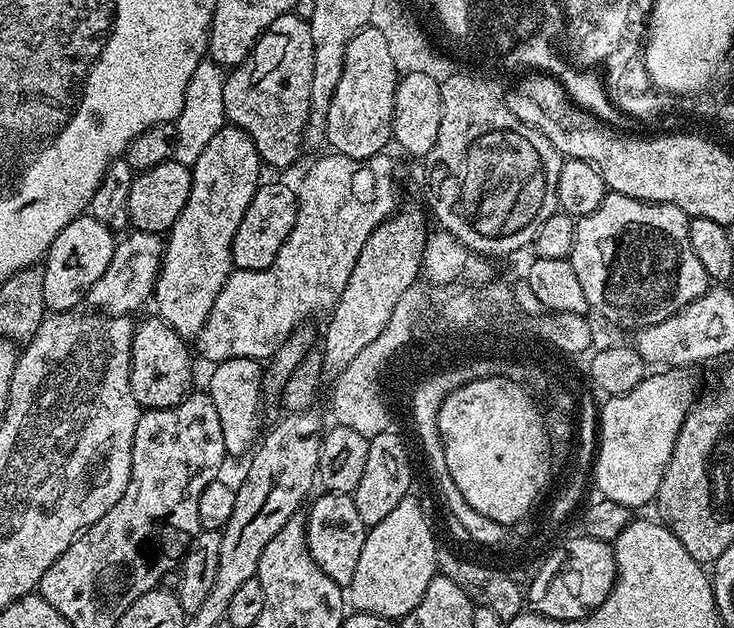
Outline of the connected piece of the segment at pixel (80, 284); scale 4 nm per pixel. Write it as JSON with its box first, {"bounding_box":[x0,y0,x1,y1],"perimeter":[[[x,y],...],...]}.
{"bounding_box":[42,214,118,312],"perimeter":[[[90,214],[79,216],[70,226],[66,226],[54,238],[48,247],[48,255],[42,261],[44,277],[42,291],[46,297],[48,312],[70,312],[79,309],[88,292],[106,274],[106,266],[110,266],[110,258],[114,258],[118,240],[113,229],[107,228]]]}

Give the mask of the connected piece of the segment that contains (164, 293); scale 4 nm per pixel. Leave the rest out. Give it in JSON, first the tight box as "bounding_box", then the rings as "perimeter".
{"bounding_box":[154,126,262,338],"perimeter":[[[225,126],[206,142],[198,162],[191,165],[192,189],[190,198],[186,198],[186,206],[182,206],[182,214],[174,222],[174,226],[166,233],[164,259],[160,262],[160,273],[156,275],[154,289],[155,311],[161,320],[165,320],[176,333],[185,338],[200,335],[202,326],[210,314],[210,306],[214,306],[214,298],[218,298],[218,290],[226,282],[226,278],[234,271],[232,262],[232,243],[234,234],[238,234],[238,226],[242,226],[242,218],[254,198],[256,189],[262,183],[260,177],[262,161],[254,142],[241,128]]]}

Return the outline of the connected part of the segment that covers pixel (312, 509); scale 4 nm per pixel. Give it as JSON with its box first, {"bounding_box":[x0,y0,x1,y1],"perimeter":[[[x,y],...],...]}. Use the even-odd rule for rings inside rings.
{"bounding_box":[306,491,368,586],"perimeter":[[[321,491],[319,495],[316,501],[313,499],[307,505],[308,512],[306,508],[306,536],[310,556],[314,558],[314,562],[318,562],[327,576],[334,578],[336,584],[347,586],[354,578],[354,570],[358,567],[358,557],[362,555],[368,529],[364,527],[351,495],[325,491]]]}

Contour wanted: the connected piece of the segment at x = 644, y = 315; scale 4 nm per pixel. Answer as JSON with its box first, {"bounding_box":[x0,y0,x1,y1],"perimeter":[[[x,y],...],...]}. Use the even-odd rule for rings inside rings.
{"bounding_box":[570,191,710,329],"perimeter":[[[614,191],[594,210],[594,214],[581,216],[576,222],[574,250],[570,257],[574,274],[586,293],[589,309],[601,312],[616,324],[632,324],[633,329],[645,328],[670,318],[698,298],[710,286],[702,262],[698,262],[690,247],[689,217],[673,204],[655,204],[649,200],[635,200]]]}

